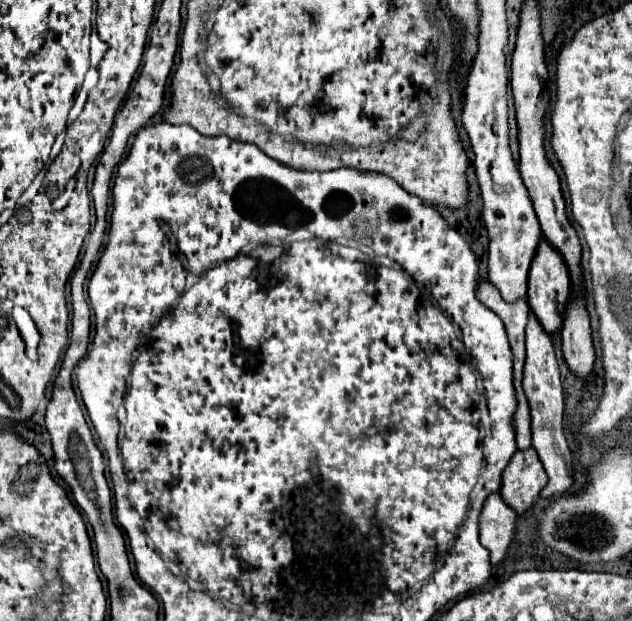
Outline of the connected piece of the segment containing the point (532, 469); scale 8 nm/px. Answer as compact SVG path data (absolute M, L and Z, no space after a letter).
M535 448L517 450L503 472L501 498L521 516L539 500L539 492L545 488L547 480L547 472Z

